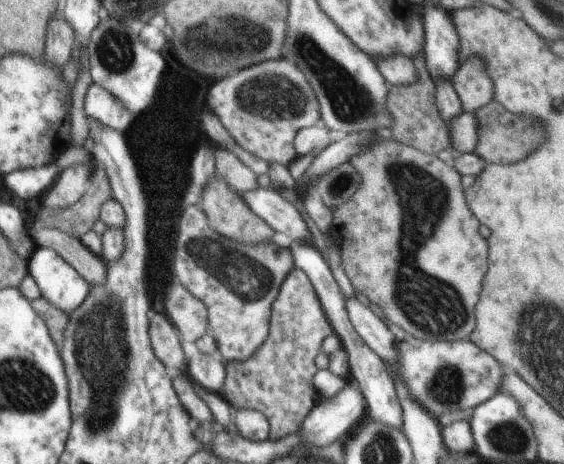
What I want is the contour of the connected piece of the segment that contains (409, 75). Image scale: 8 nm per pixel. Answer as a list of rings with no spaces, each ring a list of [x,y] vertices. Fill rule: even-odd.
[[[392,55],[391,57],[371,57],[377,64],[379,72],[393,87],[409,87],[420,80],[419,72],[413,61],[403,55]]]

